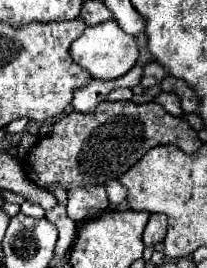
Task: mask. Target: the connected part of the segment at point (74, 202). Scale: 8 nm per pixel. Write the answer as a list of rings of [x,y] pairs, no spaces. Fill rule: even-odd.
[[[102,185],[72,189],[72,191],[68,191],[66,209],[68,209],[68,215],[78,223],[94,219],[108,209],[106,189]]]

